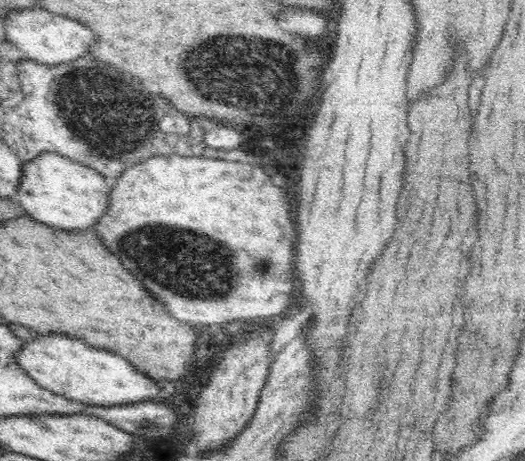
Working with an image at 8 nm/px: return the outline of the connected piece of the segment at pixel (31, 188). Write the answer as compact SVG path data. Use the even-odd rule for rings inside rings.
M43 152L32 160L23 161L21 179L17 186L16 199L28 215L44 224L56 229L72 231L74 229L94 228L104 214L109 203L110 185L98 172L79 162L70 160L58 153Z

